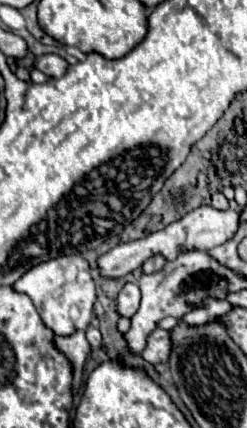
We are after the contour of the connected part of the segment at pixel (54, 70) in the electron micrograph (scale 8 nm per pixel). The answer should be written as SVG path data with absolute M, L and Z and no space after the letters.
M44 54L44 56L38 56L34 60L34 68L38 68L40 72L44 72L46 76L54 76L54 78L60 78L64 74L64 70L68 68L66 60L56 56L56 54Z

